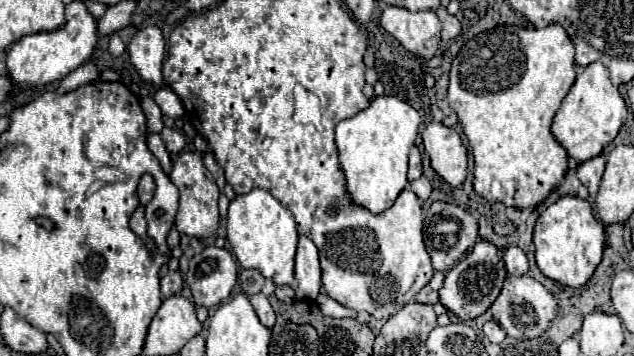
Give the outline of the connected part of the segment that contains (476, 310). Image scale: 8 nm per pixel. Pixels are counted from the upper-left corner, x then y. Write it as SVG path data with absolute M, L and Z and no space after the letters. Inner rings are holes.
M479 240L475 248L469 252L465 260L461 260L455 268L451 268L445 276L445 284L439 290L439 298L447 310L457 314L461 320L471 320L481 316L499 296L499 290L503 286L507 272L503 266L501 252L497 250L495 244L487 240Z

